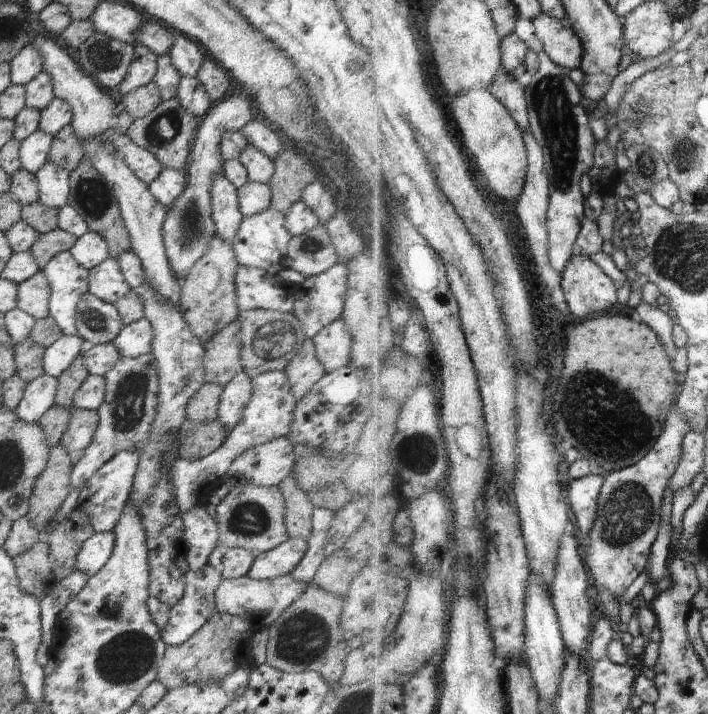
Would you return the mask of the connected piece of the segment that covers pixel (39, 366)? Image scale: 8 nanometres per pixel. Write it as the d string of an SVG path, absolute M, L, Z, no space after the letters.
M28 337L24 342L15 343L12 348L17 374L24 382L32 382L35 378L45 374L43 368L45 349L38 346L32 338Z

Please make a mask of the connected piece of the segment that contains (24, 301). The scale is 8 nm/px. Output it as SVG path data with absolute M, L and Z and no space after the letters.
M39 270L32 278L19 284L16 304L26 314L42 319L49 315L49 298L48 280L44 272Z

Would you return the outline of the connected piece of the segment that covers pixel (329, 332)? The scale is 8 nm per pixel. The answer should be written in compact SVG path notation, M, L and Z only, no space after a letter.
M336 320L322 328L313 338L317 359L324 367L324 372L334 372L349 364L352 352L352 336L346 322Z

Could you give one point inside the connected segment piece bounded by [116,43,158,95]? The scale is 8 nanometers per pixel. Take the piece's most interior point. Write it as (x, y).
(141, 71)

